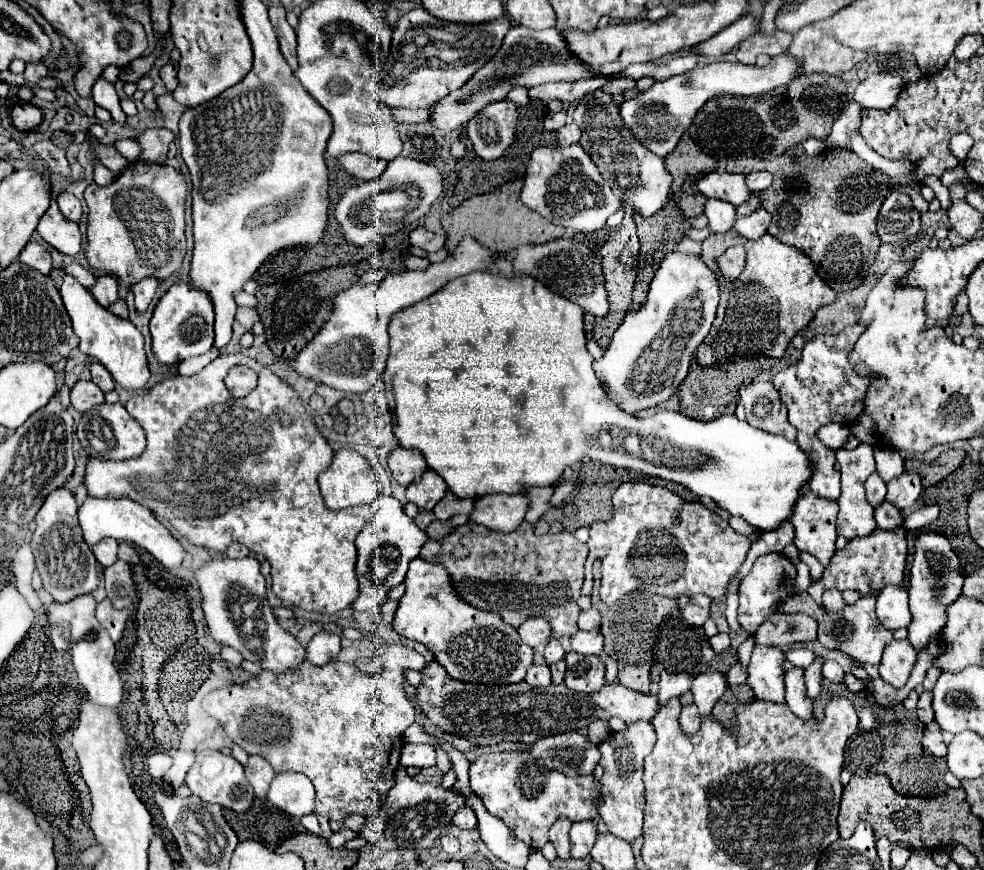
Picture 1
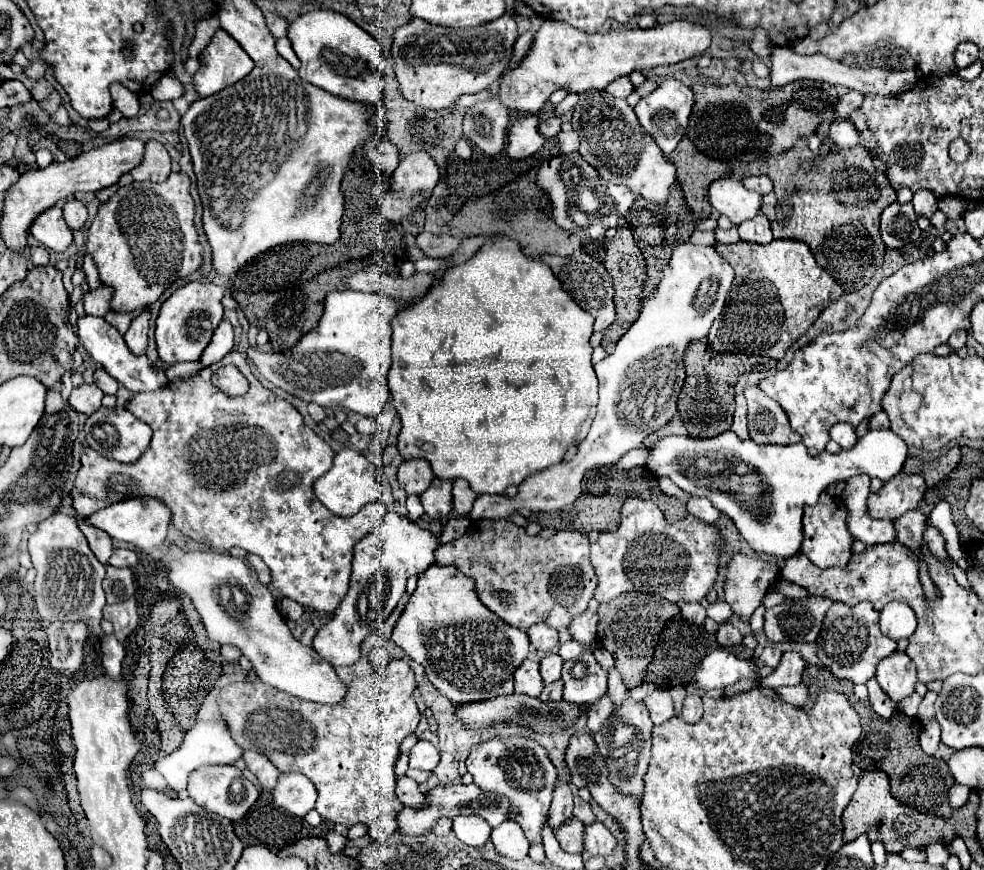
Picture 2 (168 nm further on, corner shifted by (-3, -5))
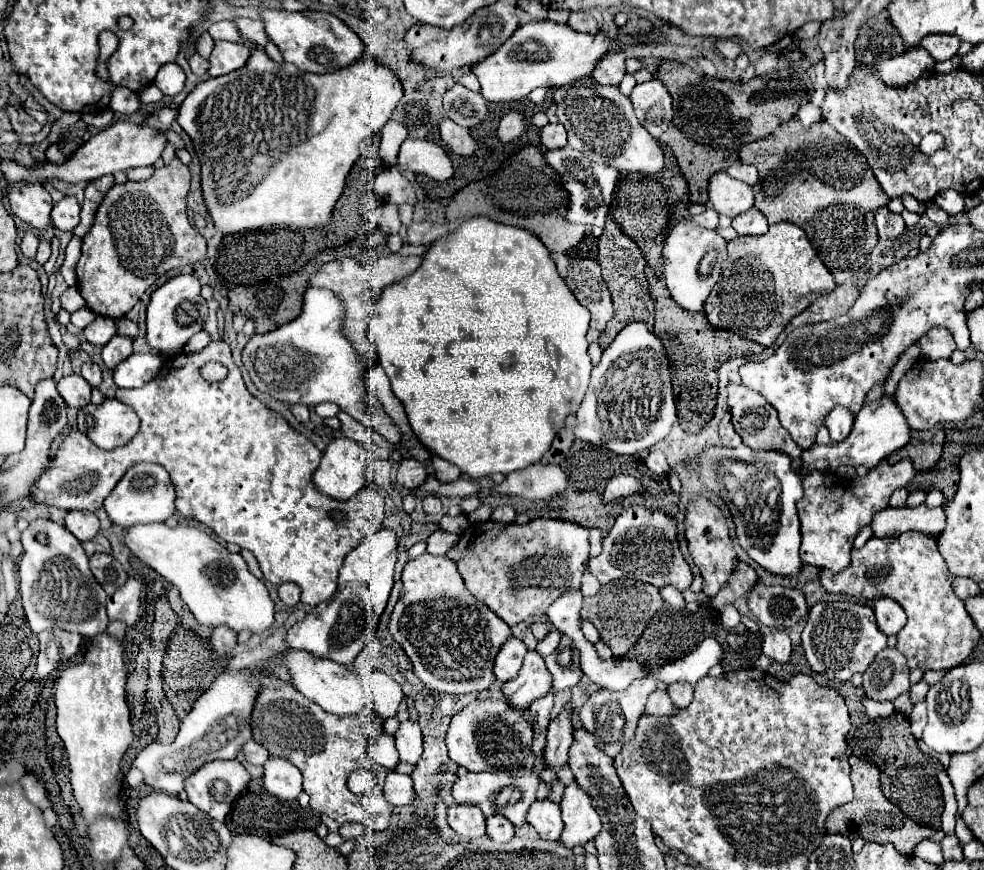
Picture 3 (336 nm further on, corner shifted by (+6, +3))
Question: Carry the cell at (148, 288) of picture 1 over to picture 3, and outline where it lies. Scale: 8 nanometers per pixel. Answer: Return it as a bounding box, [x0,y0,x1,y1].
[102,335,132,369]

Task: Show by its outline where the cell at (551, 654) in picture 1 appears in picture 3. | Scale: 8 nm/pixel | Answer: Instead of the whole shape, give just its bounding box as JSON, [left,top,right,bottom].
[502,651,552,707]

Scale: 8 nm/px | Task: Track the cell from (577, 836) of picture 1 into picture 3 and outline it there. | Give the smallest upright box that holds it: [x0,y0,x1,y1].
[526,801,564,841]

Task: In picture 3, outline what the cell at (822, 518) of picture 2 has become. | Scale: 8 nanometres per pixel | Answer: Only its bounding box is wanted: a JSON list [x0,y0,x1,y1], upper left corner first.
[798,459,916,573]

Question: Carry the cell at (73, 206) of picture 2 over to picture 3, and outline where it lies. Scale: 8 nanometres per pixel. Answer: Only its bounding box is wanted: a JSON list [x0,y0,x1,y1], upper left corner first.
[52,197,80,231]

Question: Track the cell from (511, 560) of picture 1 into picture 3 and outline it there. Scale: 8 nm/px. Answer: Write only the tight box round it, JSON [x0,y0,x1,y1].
[446,519,588,627]

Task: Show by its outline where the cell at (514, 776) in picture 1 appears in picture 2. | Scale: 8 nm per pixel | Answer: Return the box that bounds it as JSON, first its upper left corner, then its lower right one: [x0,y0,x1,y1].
[467,737,557,843]

